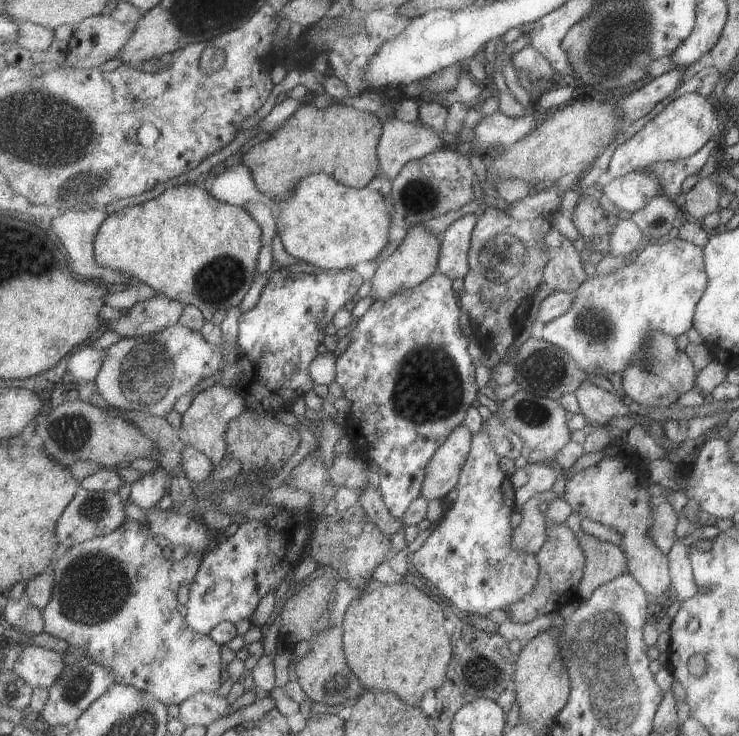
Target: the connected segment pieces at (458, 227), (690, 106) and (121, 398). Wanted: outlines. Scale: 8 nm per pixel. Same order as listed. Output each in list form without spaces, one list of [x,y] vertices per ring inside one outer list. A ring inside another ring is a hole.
[[[478,213],[463,215],[443,232],[437,273],[450,279],[463,278],[467,274],[470,234],[478,217]]]
[[[698,92],[686,93],[671,99],[663,110],[645,123],[637,133],[616,147],[609,160],[606,173],[611,178],[622,177],[631,171],[641,171],[653,163],[687,158],[697,152],[709,139],[716,140],[722,123],[714,110],[714,102]]]
[[[180,322],[164,331],[140,337],[123,337],[106,350],[104,361],[97,375],[99,392],[114,410],[143,411],[150,415],[166,417],[182,396],[188,395],[203,378],[215,376],[223,364],[224,350],[209,342],[201,331],[187,328]]]

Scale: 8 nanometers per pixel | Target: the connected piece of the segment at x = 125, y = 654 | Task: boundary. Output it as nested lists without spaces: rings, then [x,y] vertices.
[[[126,519],[115,532],[92,538],[67,550],[54,562],[54,595],[42,610],[46,622],[44,632],[81,648],[87,656],[105,665],[117,683],[155,695],[166,705],[180,705],[198,692],[215,693],[221,688],[226,677],[221,663],[223,648],[210,634],[193,630],[186,617],[179,612],[179,588],[190,586],[195,580],[202,563],[200,556],[185,552],[165,558],[155,536],[149,525]]]

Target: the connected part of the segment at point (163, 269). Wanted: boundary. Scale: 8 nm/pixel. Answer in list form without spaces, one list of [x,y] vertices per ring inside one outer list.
[[[193,181],[165,190],[142,205],[123,207],[109,215],[100,226],[96,241],[96,259],[101,266],[123,271],[146,283],[159,294],[198,306],[207,320],[217,310],[228,311],[243,302],[257,277],[259,250],[264,245],[259,222],[245,208],[220,201]]]

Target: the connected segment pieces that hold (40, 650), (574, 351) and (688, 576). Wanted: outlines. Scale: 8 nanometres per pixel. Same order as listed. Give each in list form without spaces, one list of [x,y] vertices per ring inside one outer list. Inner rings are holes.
[[[26,644],[14,669],[34,688],[50,689],[64,674],[65,658],[60,653],[43,646]]]
[[[678,238],[670,239],[668,242],[663,242],[663,244],[657,244],[654,241],[649,241],[642,250],[634,253],[633,257],[634,259],[626,267],[618,270],[617,272],[607,274],[607,276],[603,277],[599,277],[594,274],[591,278],[586,278],[577,287],[577,290],[574,290],[574,299],[572,300],[571,306],[562,315],[546,322],[542,327],[542,339],[567,352],[570,358],[573,359],[574,363],[578,366],[578,370],[583,371],[587,377],[590,373],[605,377],[607,372],[619,372],[621,374],[624,371],[624,368],[628,367],[628,364],[632,363],[632,360],[636,359],[636,356],[641,354],[642,346],[650,339],[653,331],[664,332],[672,339],[676,339],[680,334],[685,333],[692,326],[692,316],[697,301],[704,293],[707,282],[702,247]]]
[[[676,540],[671,545],[666,557],[668,558],[671,588],[674,588],[675,594],[677,594],[677,600],[681,602],[694,595],[698,587],[692,577],[688,548],[681,541]]]

